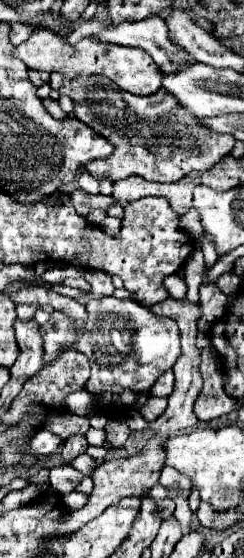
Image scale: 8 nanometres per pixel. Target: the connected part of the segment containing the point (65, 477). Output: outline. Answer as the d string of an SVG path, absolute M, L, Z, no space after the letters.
M70 465L52 467L50 469L50 485L52 485L52 489L56 489L62 495L64 493L70 493L70 489L74 489L80 481L82 481L80 471L72 469Z

